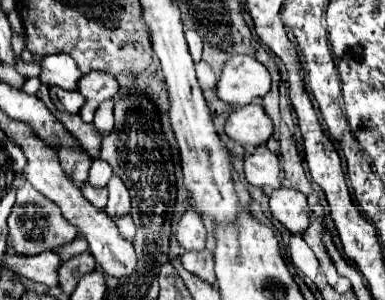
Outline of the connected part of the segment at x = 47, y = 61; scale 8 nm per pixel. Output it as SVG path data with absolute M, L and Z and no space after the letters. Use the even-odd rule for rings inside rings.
M53 54L53 56L45 56L41 60L41 82L49 84L49 86L59 86L65 90L75 90L77 82L83 74L79 72L77 64L73 62L71 56L65 54Z

